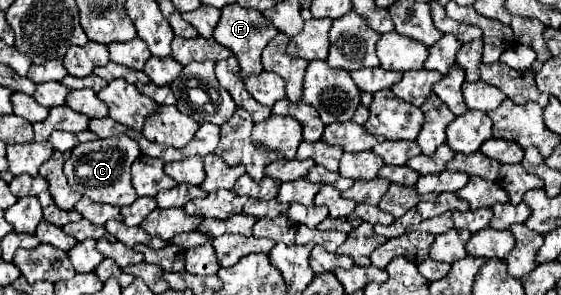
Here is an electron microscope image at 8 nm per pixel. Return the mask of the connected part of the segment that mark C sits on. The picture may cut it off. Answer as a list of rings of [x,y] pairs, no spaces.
[[[116,135],[110,139],[96,139],[90,143],[82,143],[72,149],[70,159],[64,163],[64,173],[68,183],[80,195],[96,203],[110,203],[116,207],[126,207],[136,201],[136,191],[130,181],[130,165],[140,155],[138,143],[126,135]]]

